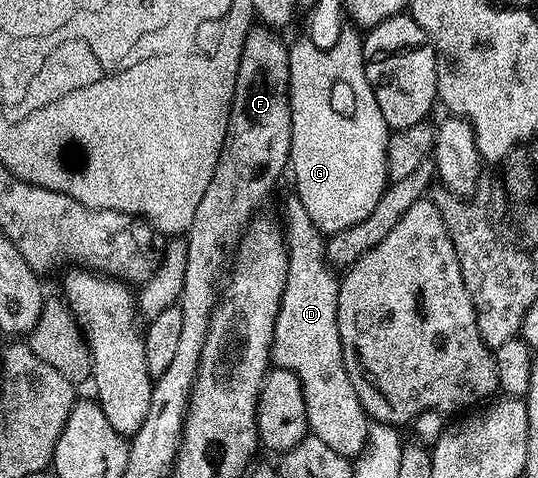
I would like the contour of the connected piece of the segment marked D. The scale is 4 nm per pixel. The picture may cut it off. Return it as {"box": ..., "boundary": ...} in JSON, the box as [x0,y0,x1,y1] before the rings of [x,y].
{"box":[272,193,371,457],"boundary":[[[290,193],[286,199],[286,208],[283,209],[282,215],[286,218],[284,222],[284,238],[286,240],[286,250],[288,251],[288,273],[286,274],[286,288],[282,294],[282,303],[278,307],[278,316],[274,322],[274,345],[272,348],[272,359],[275,364],[284,369],[288,369],[292,373],[296,373],[296,377],[302,383],[302,392],[306,398],[306,412],[308,413],[308,423],[310,425],[309,434],[315,435],[320,441],[324,441],[324,445],[328,445],[328,449],[336,449],[336,453],[347,457],[357,457],[366,449],[366,444],[370,438],[371,424],[368,422],[366,411],[362,407],[360,397],[356,393],[356,389],[352,385],[352,381],[346,372],[346,362],[342,356],[342,342],[340,341],[340,333],[338,332],[338,285],[339,276],[336,274],[335,268],[331,266],[326,257],[327,240],[324,238],[323,232],[312,221],[312,217],[308,217],[308,213],[304,209],[304,205],[299,201],[297,194]]]}

